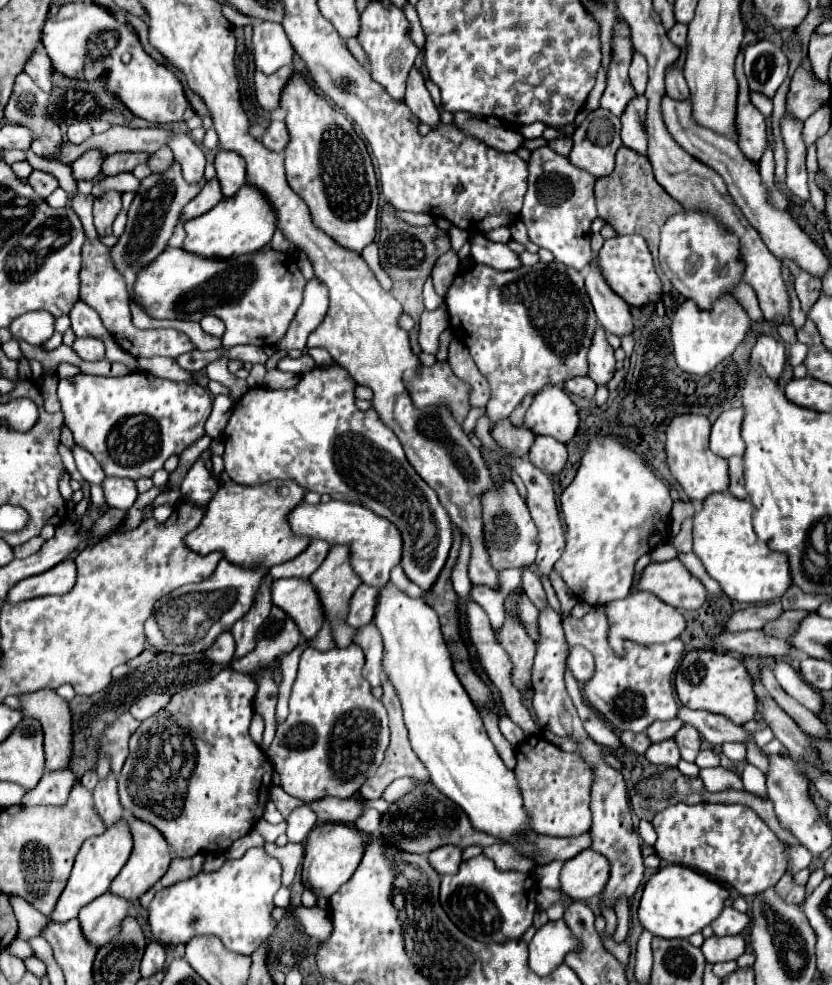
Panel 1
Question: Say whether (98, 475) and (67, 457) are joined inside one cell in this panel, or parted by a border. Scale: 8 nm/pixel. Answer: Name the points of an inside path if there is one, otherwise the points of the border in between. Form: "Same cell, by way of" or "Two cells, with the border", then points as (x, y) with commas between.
Two cells, with the border (71, 449), (72, 454), (74, 455), (74, 460), (76, 460), (76, 466), (78, 467), (80, 474), (82, 474), (82, 478), (84, 478), (84, 480)

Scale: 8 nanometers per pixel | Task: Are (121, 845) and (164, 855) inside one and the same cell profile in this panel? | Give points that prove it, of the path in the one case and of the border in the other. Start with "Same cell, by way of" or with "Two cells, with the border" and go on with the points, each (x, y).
Two cells, with the border (109, 891), (112, 882), (115, 881), (120, 870), (123, 870), (132, 853), (133, 840), (132, 835), (129, 833), (126, 818)

